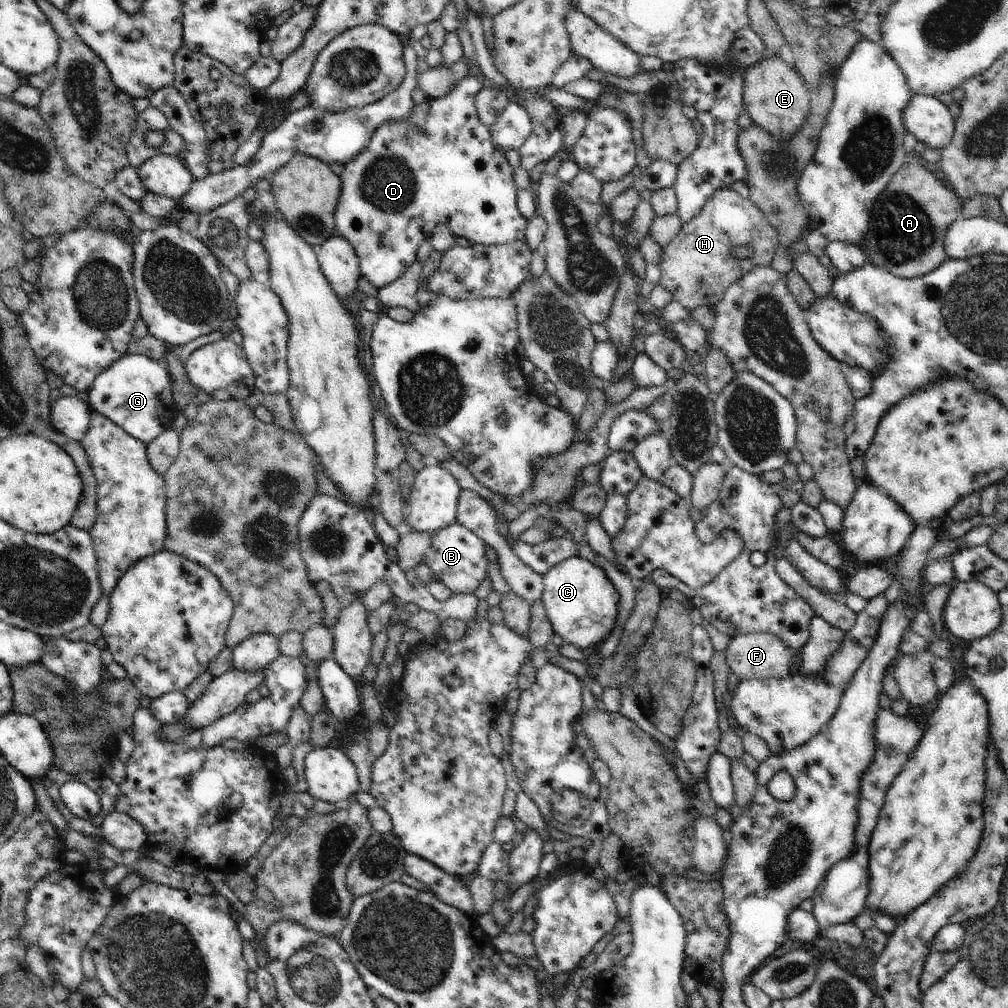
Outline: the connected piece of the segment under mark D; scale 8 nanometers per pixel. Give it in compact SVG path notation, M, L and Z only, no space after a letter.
M466 76L460 80L444 98L429 99L423 104L414 106L410 118L406 122L386 122L380 126L372 136L366 150L352 162L345 165L340 176L342 191L334 214L335 232L334 235L344 238L354 250L359 260L361 277L367 282L374 284L376 288L384 288L395 282L414 264L418 248L431 238L432 232L439 226L444 225L455 237L464 237L473 245L496 245L507 244L515 241L524 241L528 221L522 217L517 208L518 188L514 182L514 169L508 163L504 153L500 152L490 136L490 129L480 122L476 111L476 96L486 82L474 76Z

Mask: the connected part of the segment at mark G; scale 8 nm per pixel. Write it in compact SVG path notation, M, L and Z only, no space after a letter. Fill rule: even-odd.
M126 353L96 376L84 397L93 411L100 412L121 430L148 445L171 428L178 414L172 390L172 378L163 362L145 355Z

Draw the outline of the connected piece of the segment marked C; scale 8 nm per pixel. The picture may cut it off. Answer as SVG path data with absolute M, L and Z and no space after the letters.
M577 555L557 563L543 575L541 602L554 633L562 637L564 643L578 646L583 651L590 646L599 648L612 634L620 596L602 568Z

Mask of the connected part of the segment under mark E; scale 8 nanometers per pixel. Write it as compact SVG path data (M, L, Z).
M781 56L762 58L744 74L743 104L746 112L753 124L772 134L776 140L786 142L800 130L810 111L811 96L798 70L788 66Z

